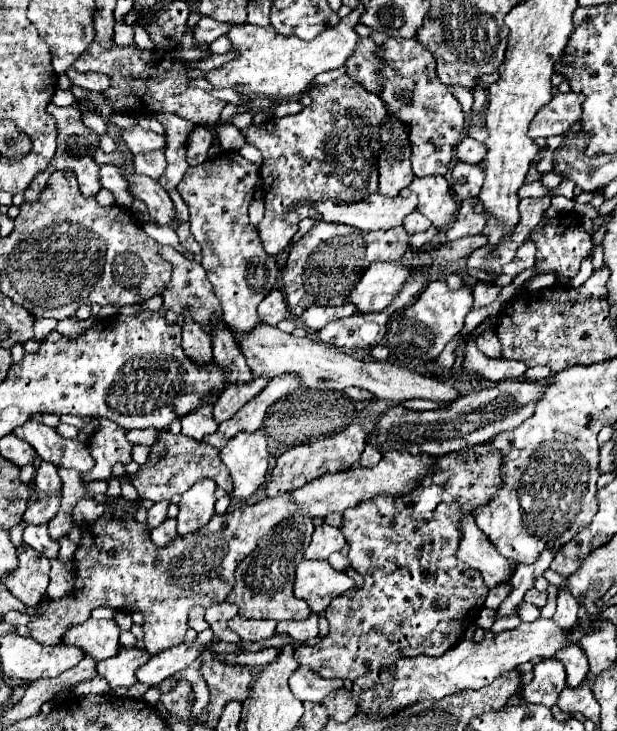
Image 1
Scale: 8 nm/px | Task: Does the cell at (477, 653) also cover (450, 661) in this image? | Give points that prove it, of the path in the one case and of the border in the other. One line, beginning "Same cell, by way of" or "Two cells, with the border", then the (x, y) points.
Same cell, by way of (464, 654)

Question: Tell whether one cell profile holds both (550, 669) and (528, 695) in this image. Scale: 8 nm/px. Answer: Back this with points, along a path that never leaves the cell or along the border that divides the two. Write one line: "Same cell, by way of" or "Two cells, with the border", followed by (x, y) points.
Same cell, by way of (528, 693)

